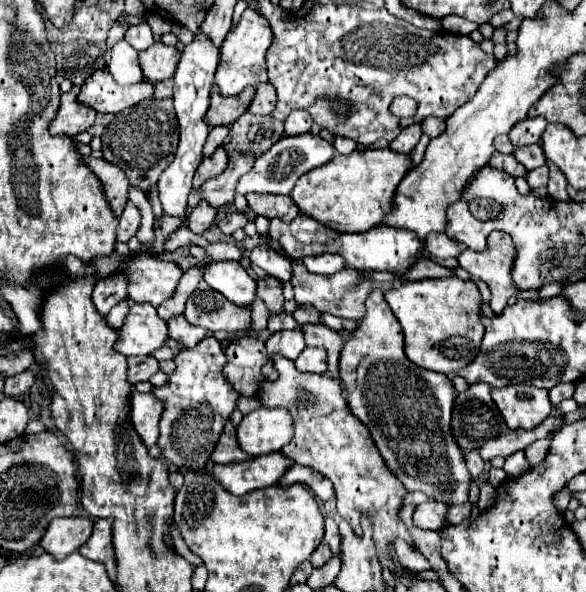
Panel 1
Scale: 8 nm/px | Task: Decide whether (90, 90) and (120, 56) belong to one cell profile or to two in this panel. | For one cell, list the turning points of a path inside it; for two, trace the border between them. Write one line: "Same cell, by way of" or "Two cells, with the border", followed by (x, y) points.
Two cells, with the border (107, 67), (108, 70), (111, 72), (112, 78), (115, 79), (115, 81), (119, 83), (119, 85), (131, 86), (132, 84), (142, 82), (144, 78)

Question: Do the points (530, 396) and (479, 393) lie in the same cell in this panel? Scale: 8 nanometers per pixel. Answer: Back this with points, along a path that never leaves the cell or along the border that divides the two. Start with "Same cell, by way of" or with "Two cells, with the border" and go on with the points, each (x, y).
Two cells, with the border (492, 388), (490, 390), (491, 397), (499, 413), (503, 416), (504, 422), (507, 422), (507, 425), (512, 430), (534, 429), (551, 414), (552, 408)

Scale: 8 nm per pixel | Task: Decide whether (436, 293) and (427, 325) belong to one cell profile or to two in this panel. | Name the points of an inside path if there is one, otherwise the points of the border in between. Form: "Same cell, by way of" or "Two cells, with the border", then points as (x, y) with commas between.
Same cell, by way of (435, 309)

